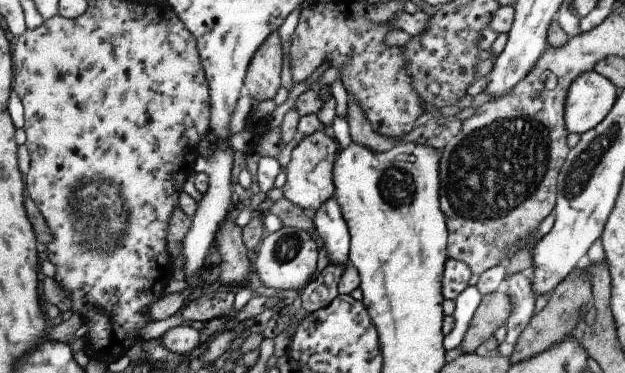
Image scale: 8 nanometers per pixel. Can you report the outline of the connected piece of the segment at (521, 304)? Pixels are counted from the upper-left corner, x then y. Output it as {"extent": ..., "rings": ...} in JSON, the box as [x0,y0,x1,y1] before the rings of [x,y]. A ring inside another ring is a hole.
{"extent":[496,271,534,357],"rings":[[[519,271],[510,276],[504,275],[507,283],[506,295],[510,302],[510,311],[505,319],[505,338],[498,342],[496,349],[502,357],[511,354],[520,332],[527,326],[533,316],[534,294],[530,289],[530,276],[526,271]]]}

